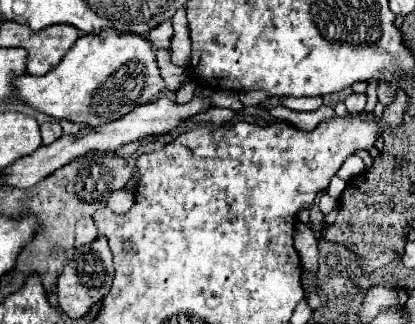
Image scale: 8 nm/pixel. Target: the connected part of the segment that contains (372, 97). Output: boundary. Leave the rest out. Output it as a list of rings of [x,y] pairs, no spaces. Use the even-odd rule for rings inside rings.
[[[371,80],[368,83],[368,88],[365,92],[365,94],[367,94],[367,104],[364,108],[364,112],[366,113],[373,112],[375,109],[378,100],[377,87],[378,87],[378,83],[375,80]]]

